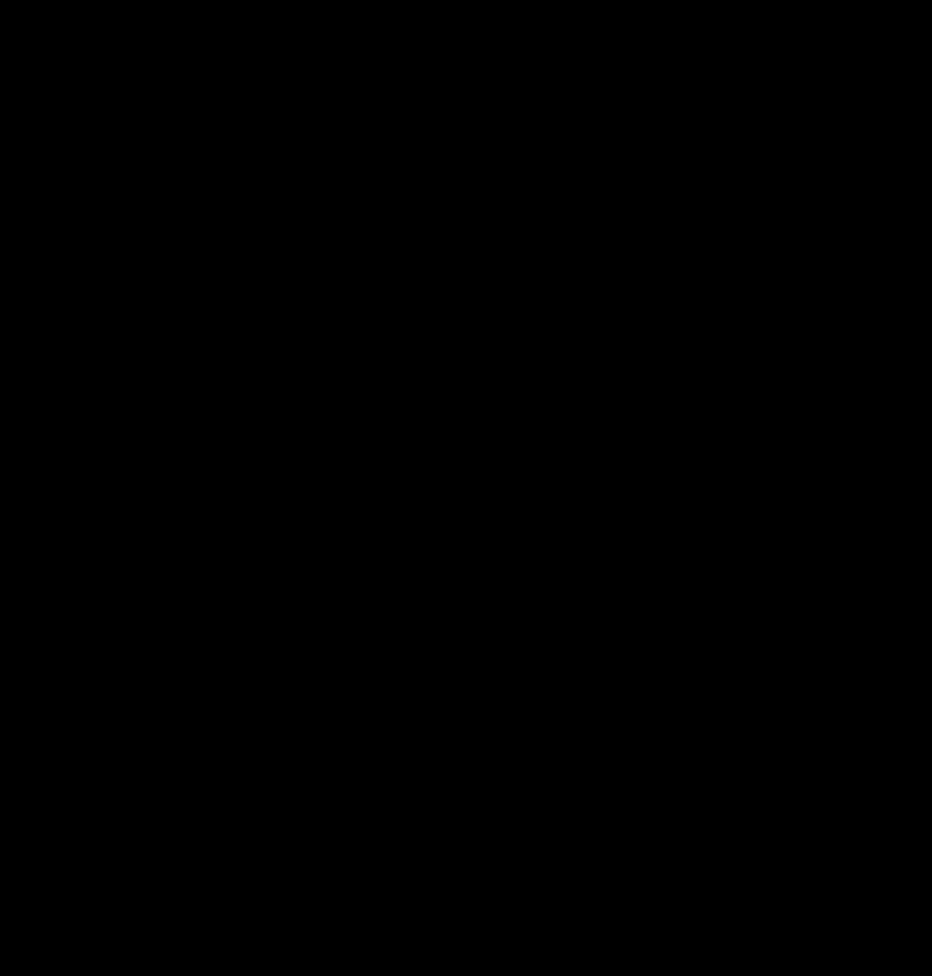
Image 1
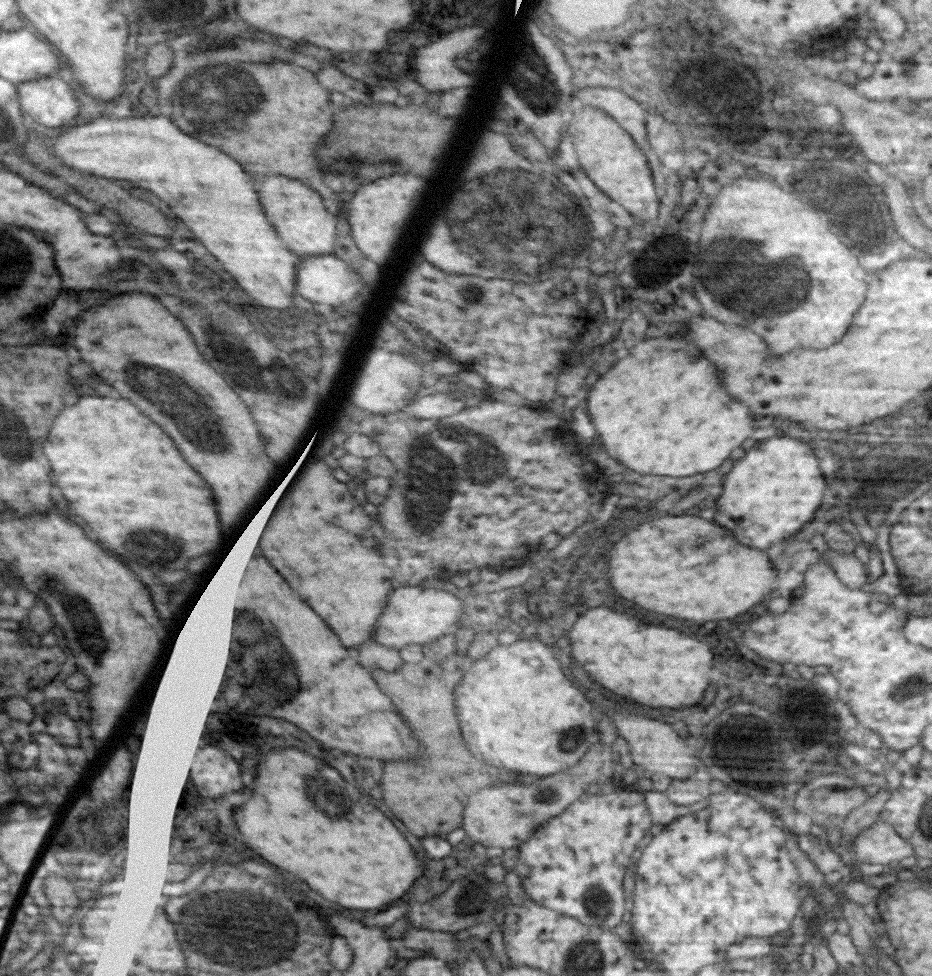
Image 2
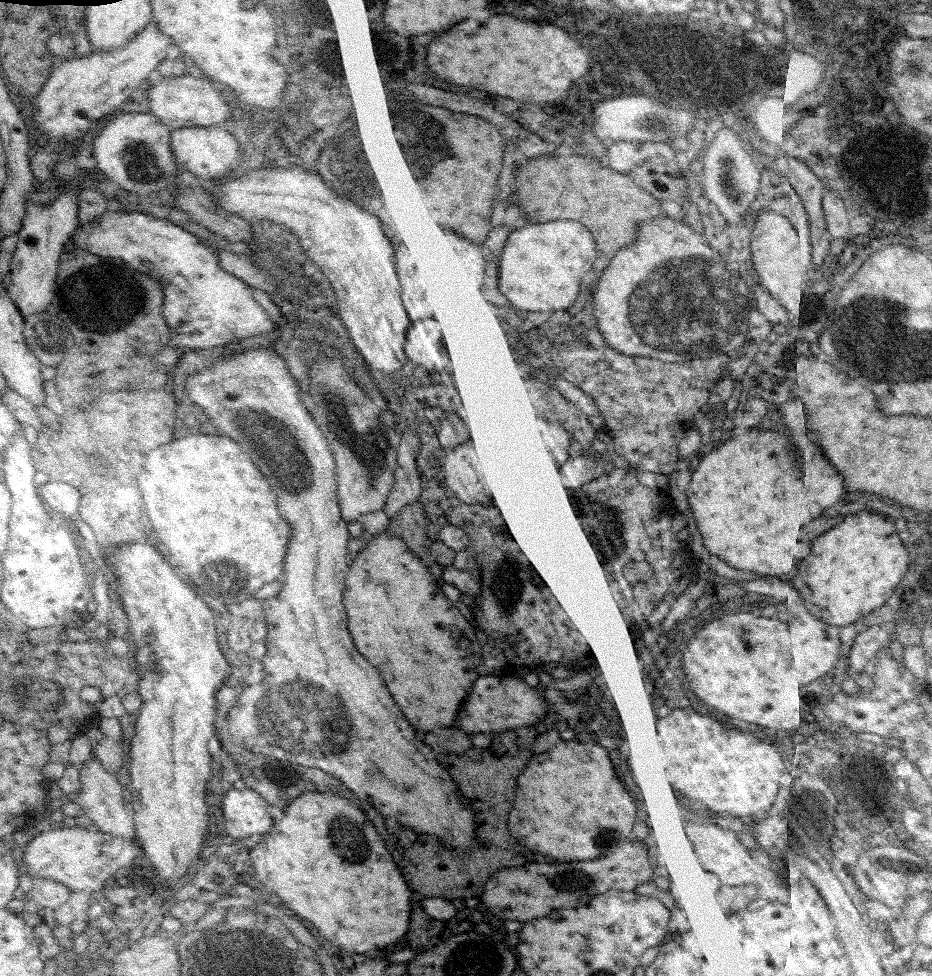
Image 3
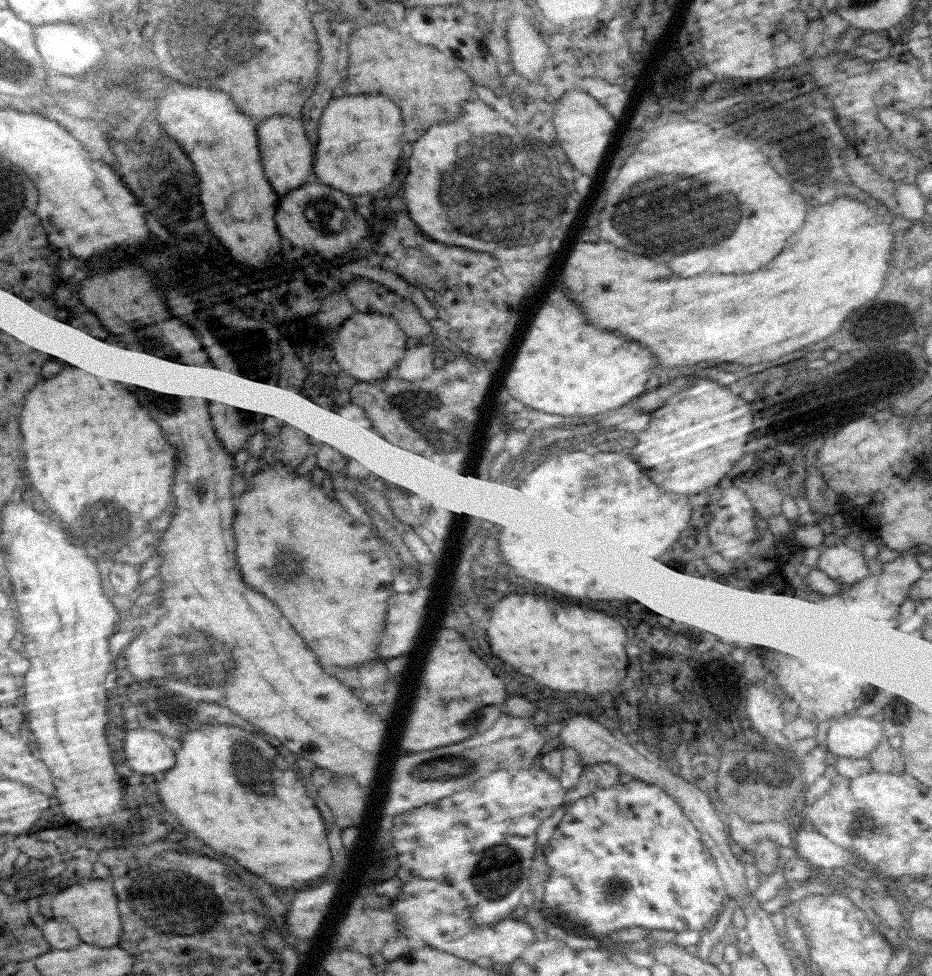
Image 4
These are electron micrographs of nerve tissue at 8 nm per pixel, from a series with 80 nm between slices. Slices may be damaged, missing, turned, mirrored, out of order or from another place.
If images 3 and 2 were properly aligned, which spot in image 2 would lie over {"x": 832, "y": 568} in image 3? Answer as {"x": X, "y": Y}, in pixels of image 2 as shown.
{"x": 751, "y": 500}

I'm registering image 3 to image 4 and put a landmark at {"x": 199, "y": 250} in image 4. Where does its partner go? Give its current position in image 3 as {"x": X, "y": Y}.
{"x": 334, "y": 361}

